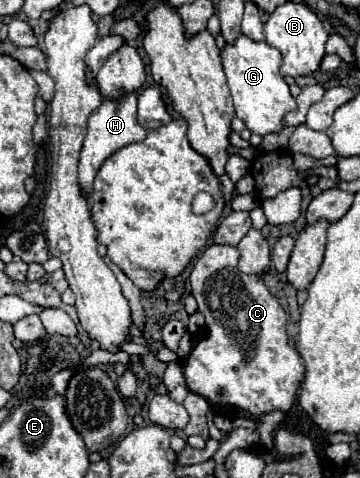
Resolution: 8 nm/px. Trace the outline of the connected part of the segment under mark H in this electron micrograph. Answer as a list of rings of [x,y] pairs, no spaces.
[[[130,93],[126,99],[120,99],[120,101],[108,101],[108,99],[104,99],[102,105],[88,119],[88,133],[86,133],[86,139],[84,139],[82,153],[80,153],[78,175],[80,175],[82,195],[88,197],[92,193],[92,181],[94,181],[98,169],[102,167],[102,163],[112,153],[116,153],[118,149],[122,149],[122,147],[126,147],[130,143],[144,141],[146,135],[148,135],[148,131],[136,119],[136,95],[134,93]]]

